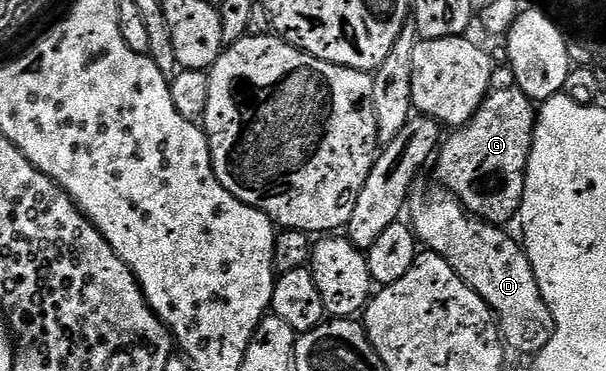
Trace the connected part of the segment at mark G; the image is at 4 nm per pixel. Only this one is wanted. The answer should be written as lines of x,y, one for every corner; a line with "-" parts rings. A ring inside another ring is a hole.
509,84
506,90
494,89
470,122
444,139
435,158
437,170
444,189
453,191
470,214
494,224
518,217
538,113
535,102
518,85

